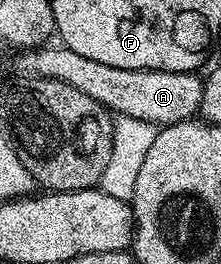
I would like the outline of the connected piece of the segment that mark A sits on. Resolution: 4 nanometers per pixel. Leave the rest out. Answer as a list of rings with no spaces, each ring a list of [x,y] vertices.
[[[45,44],[17,53],[20,54],[16,58],[17,75],[65,82],[70,84],[70,88],[78,88],[78,92],[86,92],[90,100],[98,100],[98,104],[117,115],[155,122],[160,128],[189,121],[199,111],[204,87],[199,73],[110,68],[110,64],[98,64],[98,60],[86,60],[86,56],[78,56],[78,52],[63,44],[52,45]]]

